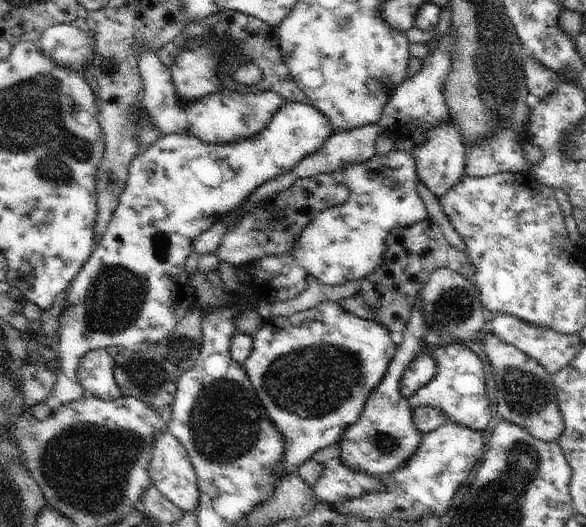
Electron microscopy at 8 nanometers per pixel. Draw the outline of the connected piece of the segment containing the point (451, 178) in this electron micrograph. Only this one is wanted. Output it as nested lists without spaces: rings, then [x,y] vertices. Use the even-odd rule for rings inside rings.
[[[452,123],[440,124],[426,132],[427,137],[423,145],[415,145],[412,150],[417,163],[420,183],[429,188],[438,199],[449,194],[466,175],[467,145],[460,137],[460,130]]]

